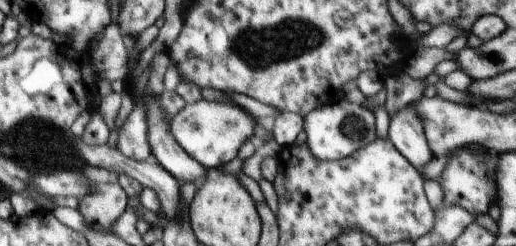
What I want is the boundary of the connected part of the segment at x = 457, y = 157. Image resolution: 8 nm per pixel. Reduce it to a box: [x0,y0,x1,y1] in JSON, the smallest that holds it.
[437,143,500,219]

